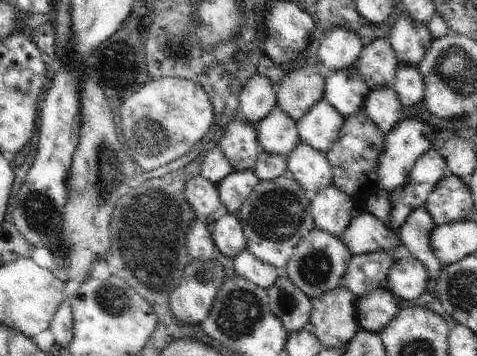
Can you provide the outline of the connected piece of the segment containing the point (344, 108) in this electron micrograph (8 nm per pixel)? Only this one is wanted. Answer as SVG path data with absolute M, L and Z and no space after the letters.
M354 66L345 70L327 73L323 98L346 119L364 106L370 90Z

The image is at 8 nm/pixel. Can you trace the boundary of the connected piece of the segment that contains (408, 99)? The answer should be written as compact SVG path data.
M400 65L395 80L390 86L404 106L416 106L424 98L424 78L418 68L409 65Z

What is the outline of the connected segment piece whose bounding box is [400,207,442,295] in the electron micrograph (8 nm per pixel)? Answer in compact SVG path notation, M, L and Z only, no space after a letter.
M425 207L416 208L405 219L405 222L406 224L400 228L400 242L402 242L403 250L418 258L428 268L430 282L427 291L436 295L434 285L440 276L440 268L442 268L440 260L432 252L432 244L430 244L430 236L432 236L432 230L436 228L436 224Z

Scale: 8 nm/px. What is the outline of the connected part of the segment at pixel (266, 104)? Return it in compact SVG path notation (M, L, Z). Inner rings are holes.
M252 74L239 94L239 107L234 118L257 124L277 105L277 92L267 76Z

